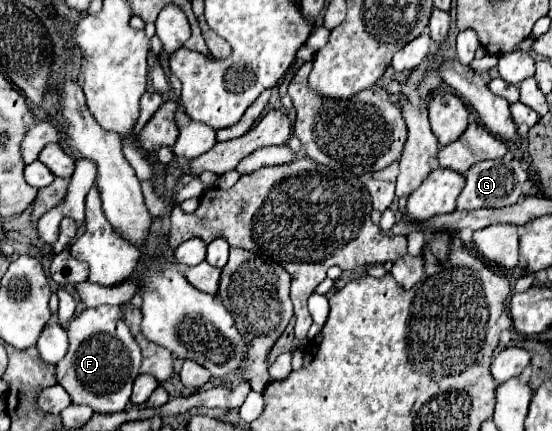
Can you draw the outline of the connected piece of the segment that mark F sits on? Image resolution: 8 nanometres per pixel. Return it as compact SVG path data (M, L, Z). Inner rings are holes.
M120 304L120 306L98 306L98 308L88 308L84 310L80 316L76 316L74 320L70 320L68 324L68 352L66 356L56 364L56 378L58 384L70 394L74 404L86 404L90 406L94 412L102 412L102 414L112 414L112 412L120 412L128 406L130 394L132 394L132 382L138 376L138 368L140 368L140 348L136 344L136 340L132 338L132 334L128 332L128 326L122 320L122 312L124 306L128 304Z

